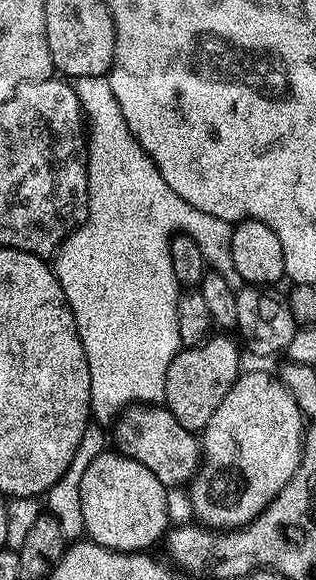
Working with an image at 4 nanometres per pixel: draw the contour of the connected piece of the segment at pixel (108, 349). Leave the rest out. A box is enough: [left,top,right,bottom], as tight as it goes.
[52,76,239,424]

